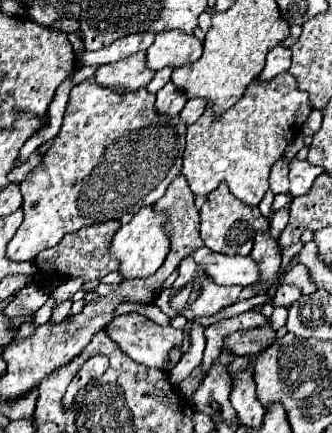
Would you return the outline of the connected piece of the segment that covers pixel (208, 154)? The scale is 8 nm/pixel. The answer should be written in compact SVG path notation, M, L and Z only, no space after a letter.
M289 71L279 73L271 81L255 79L247 87L243 97L219 117L215 117L211 109L205 109L203 115L187 129L187 147L183 153L183 175L193 195L209 195L213 189L219 187L219 183L225 181L239 201L249 207L257 207L269 189L271 165L283 157L289 139L301 131L301 125L305 123L311 111L313 107L309 103L309 93L297 89L297 81Z

